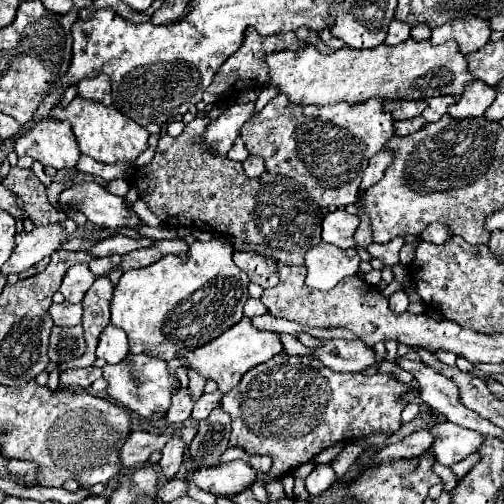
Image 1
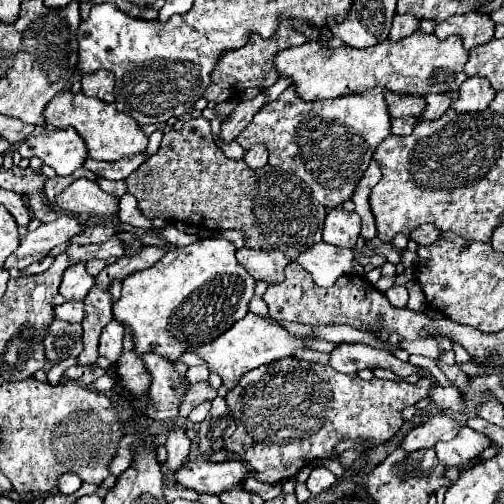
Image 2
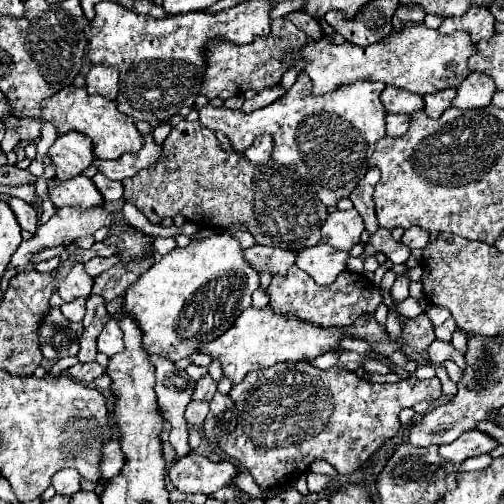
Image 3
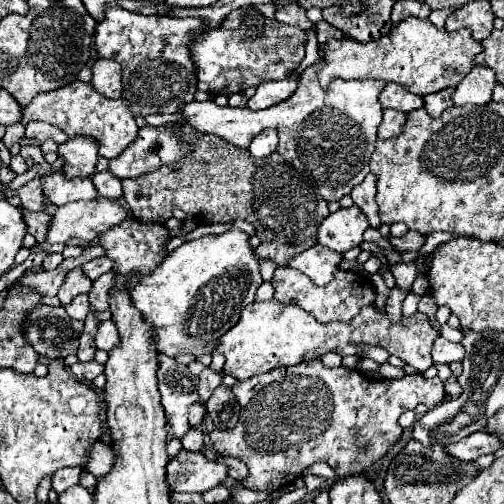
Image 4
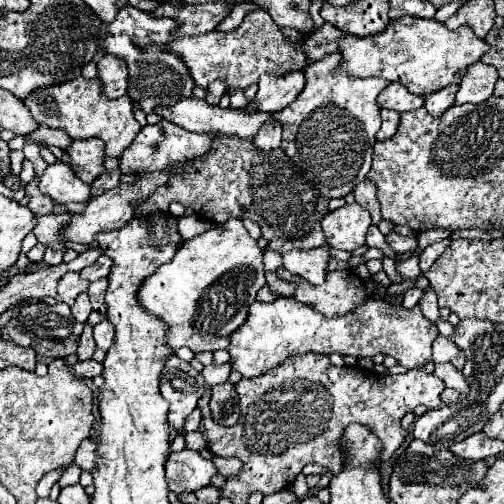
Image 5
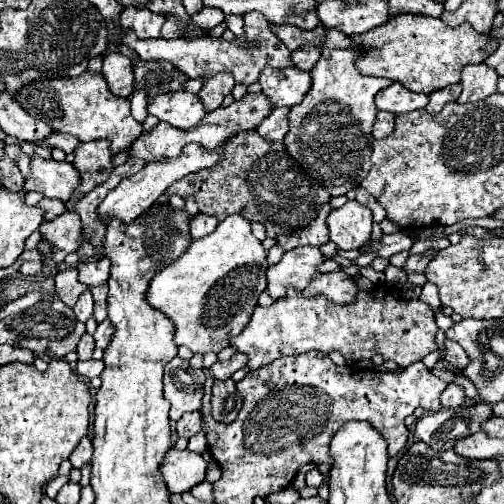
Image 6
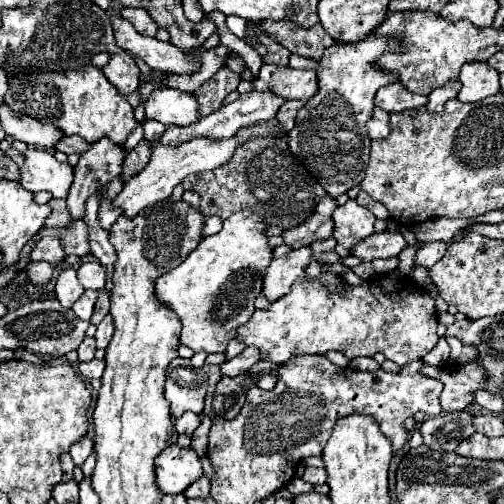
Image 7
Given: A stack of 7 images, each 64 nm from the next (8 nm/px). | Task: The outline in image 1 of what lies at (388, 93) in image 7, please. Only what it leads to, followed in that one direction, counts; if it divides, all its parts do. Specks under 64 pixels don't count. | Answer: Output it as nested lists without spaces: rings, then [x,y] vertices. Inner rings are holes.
[[[412,100],[412,102],[384,102],[384,110],[390,112],[394,116],[394,120],[408,120],[408,118],[416,118],[426,110],[426,102],[424,100]]]

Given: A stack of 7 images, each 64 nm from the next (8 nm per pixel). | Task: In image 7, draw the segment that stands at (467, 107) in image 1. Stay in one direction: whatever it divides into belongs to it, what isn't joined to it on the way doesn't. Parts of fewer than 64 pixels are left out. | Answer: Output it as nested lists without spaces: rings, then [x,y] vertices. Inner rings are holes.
[[[486,62],[464,64],[464,68],[460,70],[460,82],[462,82],[462,90],[458,94],[460,102],[478,102],[500,92],[498,72],[490,68]]]

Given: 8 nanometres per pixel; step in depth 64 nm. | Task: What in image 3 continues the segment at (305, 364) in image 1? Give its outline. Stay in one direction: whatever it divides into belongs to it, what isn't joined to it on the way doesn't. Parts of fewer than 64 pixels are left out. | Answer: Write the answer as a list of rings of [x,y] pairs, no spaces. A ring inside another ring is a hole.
[[[300,360],[296,364],[292,362],[280,362],[272,368],[248,372],[244,380],[236,386],[232,386],[230,394],[232,402],[238,408],[238,424],[232,434],[228,434],[226,440],[220,440],[220,450],[228,456],[240,460],[244,468],[254,476],[256,484],[266,488],[278,488],[288,482],[294,482],[314,460],[326,460],[330,462],[340,474],[352,474],[358,466],[362,466],[386,440],[396,436],[400,430],[398,414],[404,408],[412,408],[414,404],[428,400],[434,402],[442,396],[440,380],[418,380],[408,378],[400,382],[368,382],[358,378],[354,372],[330,368],[320,370],[312,366],[306,360]]]

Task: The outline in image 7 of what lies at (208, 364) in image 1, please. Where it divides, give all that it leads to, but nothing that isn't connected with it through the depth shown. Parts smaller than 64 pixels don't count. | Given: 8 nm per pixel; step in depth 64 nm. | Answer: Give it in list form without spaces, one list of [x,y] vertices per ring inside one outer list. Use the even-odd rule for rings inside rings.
[[[378,278],[368,280],[364,286],[348,286],[346,294],[332,294],[328,292],[318,280],[308,280],[308,284],[292,284],[292,290],[282,296],[280,300],[272,302],[268,310],[256,310],[248,324],[244,324],[236,332],[236,340],[244,346],[254,346],[260,350],[262,362],[284,362],[292,356],[302,354],[326,354],[330,350],[342,352],[348,360],[360,358],[360,356],[374,356],[376,352],[382,352],[388,360],[406,366],[408,362],[422,360],[436,344],[438,322],[436,322],[436,308],[434,300],[424,294],[422,288],[410,282],[410,288],[404,280],[390,280],[390,278]]]

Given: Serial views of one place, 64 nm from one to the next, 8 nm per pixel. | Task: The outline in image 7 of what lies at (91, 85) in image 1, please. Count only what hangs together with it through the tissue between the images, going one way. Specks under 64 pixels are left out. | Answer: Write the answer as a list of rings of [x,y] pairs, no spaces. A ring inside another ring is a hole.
[[[112,54],[110,62],[102,70],[104,70],[106,78],[110,80],[110,84],[124,96],[132,94],[140,84],[140,80],[138,80],[140,68],[136,66],[136,62],[132,60],[130,54],[124,54],[124,56]]]

